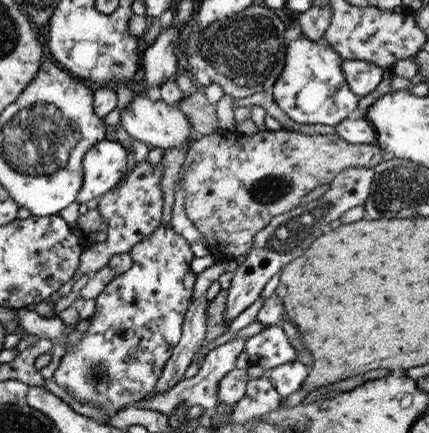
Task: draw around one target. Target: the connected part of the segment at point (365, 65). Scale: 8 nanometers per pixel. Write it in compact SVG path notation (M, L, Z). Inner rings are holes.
M343 60L342 72L349 89L359 97L372 92L387 73L378 64L366 60Z

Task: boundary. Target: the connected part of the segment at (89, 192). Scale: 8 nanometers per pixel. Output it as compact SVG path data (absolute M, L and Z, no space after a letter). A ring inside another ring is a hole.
M102 140L91 146L83 159L83 186L77 195L76 202L86 204L93 198L106 195L111 189L119 184L120 180L128 171L127 149L118 141Z

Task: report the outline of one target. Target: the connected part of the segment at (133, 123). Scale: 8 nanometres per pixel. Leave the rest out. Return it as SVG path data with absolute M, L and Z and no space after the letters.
M135 94L134 99L121 112L119 126L134 140L144 142L151 148L160 148L163 152L172 148L182 149L192 136L192 123L182 109L166 103L161 98L150 97L147 94Z

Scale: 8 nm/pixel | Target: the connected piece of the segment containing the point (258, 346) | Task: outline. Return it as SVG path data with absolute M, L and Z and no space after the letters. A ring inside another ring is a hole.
M276 324L266 326L260 333L248 337L244 350L248 353L249 364L260 366L265 372L286 362L299 360L284 329Z

